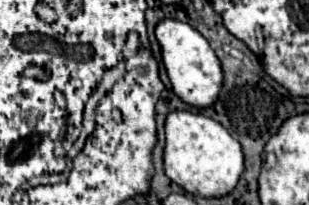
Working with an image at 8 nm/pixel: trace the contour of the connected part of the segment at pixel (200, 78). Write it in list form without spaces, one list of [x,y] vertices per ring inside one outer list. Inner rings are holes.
[[[162,19],[154,33],[162,49],[162,63],[172,83],[172,91],[192,107],[210,107],[222,87],[222,67],[208,41],[188,23],[176,19]]]

